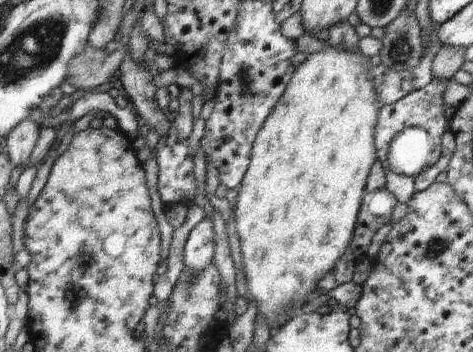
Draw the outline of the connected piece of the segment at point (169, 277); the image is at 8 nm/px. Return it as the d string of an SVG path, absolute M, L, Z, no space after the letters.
M189 205L189 213L187 213L187 219L185 223L175 229L175 235L173 235L173 241L171 241L171 249L169 249L169 257L165 259L167 261L167 273L163 277L159 277L159 295L161 297L169 297L169 293L175 289L175 285L179 285L179 279L185 271L185 247L187 247L187 241L189 241L189 233L203 221L207 219L207 213L199 207L199 205Z

